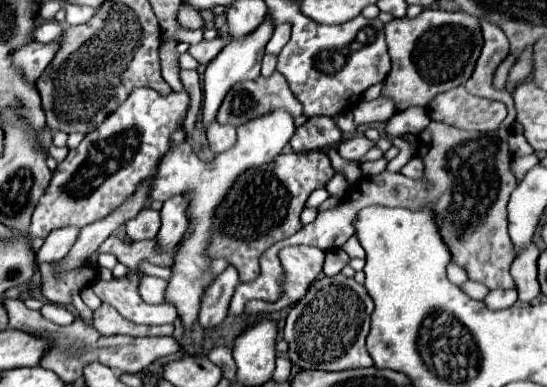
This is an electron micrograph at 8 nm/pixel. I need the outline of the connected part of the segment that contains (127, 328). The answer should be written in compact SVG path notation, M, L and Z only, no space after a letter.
M102 303L92 317L94 327L102 333L102 335L132 335L132 337L150 337L150 335L172 335L174 333L174 325L136 325L128 319L124 319L112 305Z

